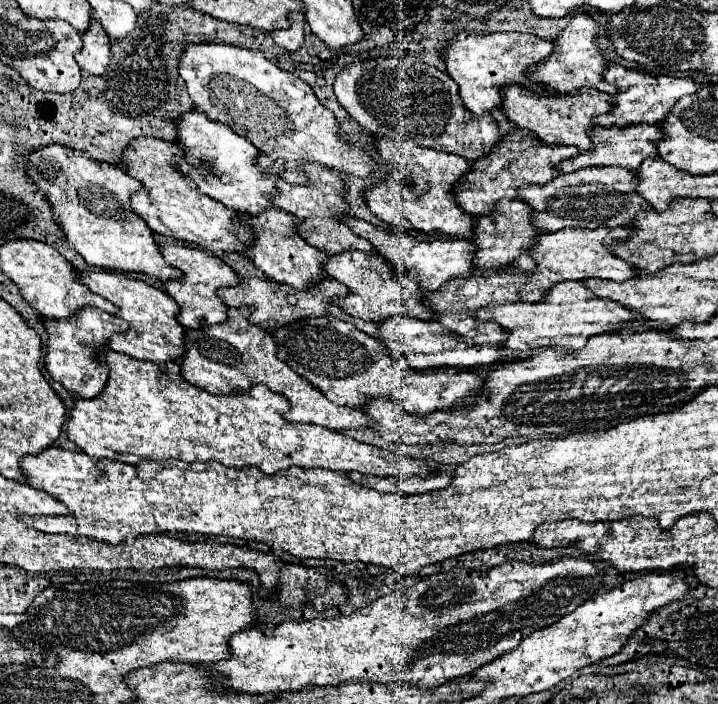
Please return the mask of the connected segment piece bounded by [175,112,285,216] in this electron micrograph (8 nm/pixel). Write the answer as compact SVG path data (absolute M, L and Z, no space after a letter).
M187 112L181 116L179 148L185 156L175 160L181 172L197 184L199 192L247 216L259 216L273 208L273 196L277 192L275 184L285 168L285 160L275 160L267 170L259 168L257 158L261 152L247 138L235 134L227 124L209 120L201 112Z

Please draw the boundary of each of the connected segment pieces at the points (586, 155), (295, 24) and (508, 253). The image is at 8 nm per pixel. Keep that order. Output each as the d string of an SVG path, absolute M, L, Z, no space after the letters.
M637 124L637 126L629 126L629 128L603 128L603 126L595 126L591 130L591 140L595 144L595 150L591 152L581 152L577 158L573 160L565 160L563 164L559 164L561 172L575 172L575 170L583 170L583 168L601 168L601 166L621 166L627 170L637 172L641 162L645 158L657 158L657 142L663 140L663 128L655 128L651 124Z
M293 12L289 16L289 30L273 30L271 36L275 40L275 44L279 44L281 48L295 52L301 48L303 40L305 40L305 16L303 12Z
M499 200L499 208L493 214L479 218L475 224L473 240L479 246L479 252L475 254L475 266L483 270L505 268L507 264L513 264L513 260L517 260L521 254L529 254L541 234L531 218L533 208L523 200Z

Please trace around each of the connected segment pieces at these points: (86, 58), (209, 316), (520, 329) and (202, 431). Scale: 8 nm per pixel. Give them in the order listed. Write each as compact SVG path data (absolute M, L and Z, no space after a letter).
M91 18L89 30L83 34L83 50L75 54L77 64L81 70L89 72L91 76L103 76L109 62L111 62L111 42L107 32L103 32L103 26L99 20Z
M181 242L175 244L161 244L163 256L169 264L177 266L183 270L183 280L169 280L163 282L165 292L179 304L181 314L179 314L179 324L191 330L199 330L205 326L215 326L227 322L227 304L219 298L217 290L219 288L229 288L241 284L241 276L237 276L221 258L213 256L207 250L199 250L193 246L185 246Z
M581 280L579 282L561 282L555 284L549 292L549 296L541 302L507 302L507 304L489 304L477 312L477 320L481 322L497 322L501 328L509 330L509 338L505 340L505 346L511 350L529 350L529 348L563 348L563 350L581 350L587 344L587 338L603 332L615 332L623 326L627 326L625 320L631 324L635 322L635 312L629 308L623 308L621 304L615 304L613 300L599 300Z
M113 350L101 352L101 360L107 360L105 364L109 366L109 380L105 390L95 400L77 398L67 424L69 440L75 442L85 454L93 458L109 458L125 464L137 464L143 460L171 460L171 458L187 464L217 460L223 466L257 466L267 474L273 474L275 470L285 470L289 466L301 466L301 468L327 468L337 472L355 470L373 476L411 476L411 474L427 472L427 468L431 468L425 458L401 458L391 450L381 450L377 446L357 442L341 432L331 432L315 424L289 422L283 418L283 412L291 408L289 400L285 400L285 396L281 394L271 392L263 384L251 388L249 394L213 396L207 390L183 380L179 364L167 364L165 370L151 362L135 360L131 356L123 356Z

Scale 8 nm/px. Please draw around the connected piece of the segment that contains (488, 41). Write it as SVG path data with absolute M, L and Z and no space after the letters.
M461 32L457 38L453 38L453 44L447 50L445 66L447 74L457 82L459 96L469 112L473 116L483 116L485 112L493 112L501 108L503 104L503 88L507 82L517 82L519 86L527 88L529 92L543 92L549 96L557 96L555 90L535 84L527 70L543 60L547 56L553 56L555 44L531 34L519 34L519 32L499 32L499 34L469 34Z

